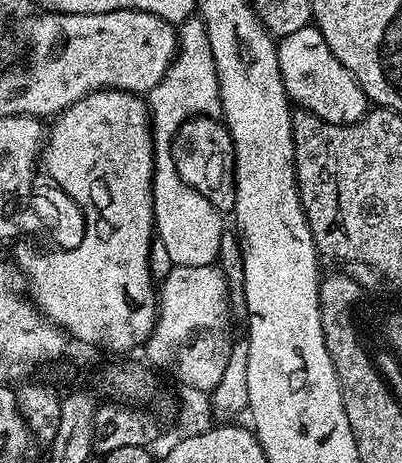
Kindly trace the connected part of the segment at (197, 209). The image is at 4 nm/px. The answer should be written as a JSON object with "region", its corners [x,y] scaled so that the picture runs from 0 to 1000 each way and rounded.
{"region":[[[470,41],[448,56],[440,84],[440,119],[415,145],[405,171],[383,192],[366,203],[366,233],[376,255],[381,281],[381,484],[386,512],[410,536],[410,546],[423,555],[430,572],[455,577],[525,572],[542,562],[547,542],[547,516],[555,505],[550,490],[552,462],[525,436],[507,425],[493,408],[478,408],[458,387],[445,348],[430,341],[430,313],[450,272],[473,253],[502,248],[540,248],[550,240],[550,207],[545,205],[545,179],[535,153],[535,127],[525,119],[525,93],[515,84],[510,52],[498,41]]]}

